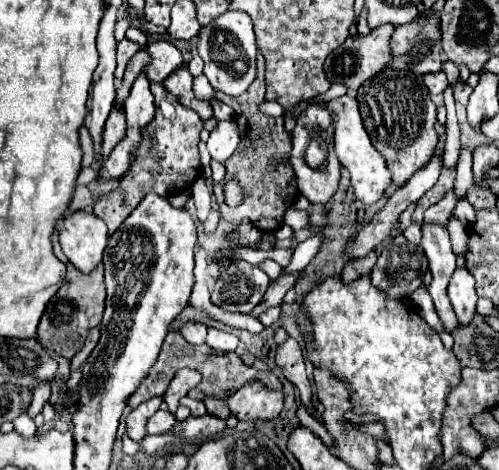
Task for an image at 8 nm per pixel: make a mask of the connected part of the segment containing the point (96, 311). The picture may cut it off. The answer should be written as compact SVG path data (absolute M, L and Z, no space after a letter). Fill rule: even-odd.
M67 263L67 275L69 279L65 279L65 285L61 289L63 293L57 293L49 301L41 317L41 323L37 327L37 337L45 349L55 351L65 359L71 359L83 347L87 333L93 327L101 325L101 317L105 309L105 283L103 283L103 265L97 265L89 275L85 275L79 273L71 263Z

